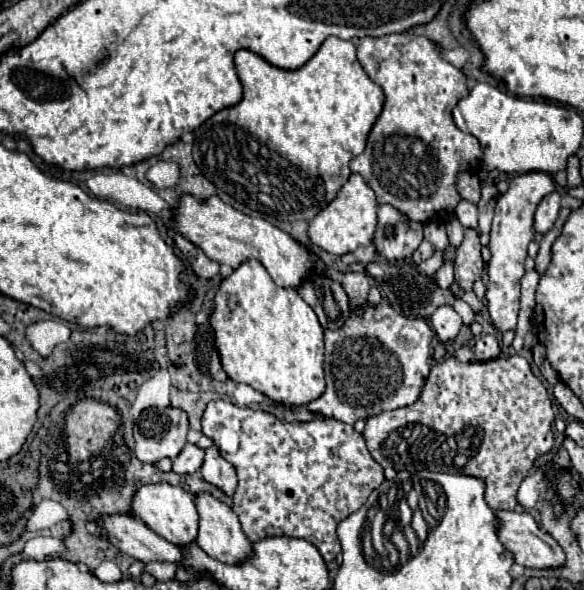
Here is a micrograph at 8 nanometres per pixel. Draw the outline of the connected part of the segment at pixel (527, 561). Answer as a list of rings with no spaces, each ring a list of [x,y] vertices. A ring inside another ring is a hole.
[[[496,511],[498,539],[514,555],[522,567],[546,569],[564,565],[564,551],[560,545],[542,531],[532,515],[516,511]]]

